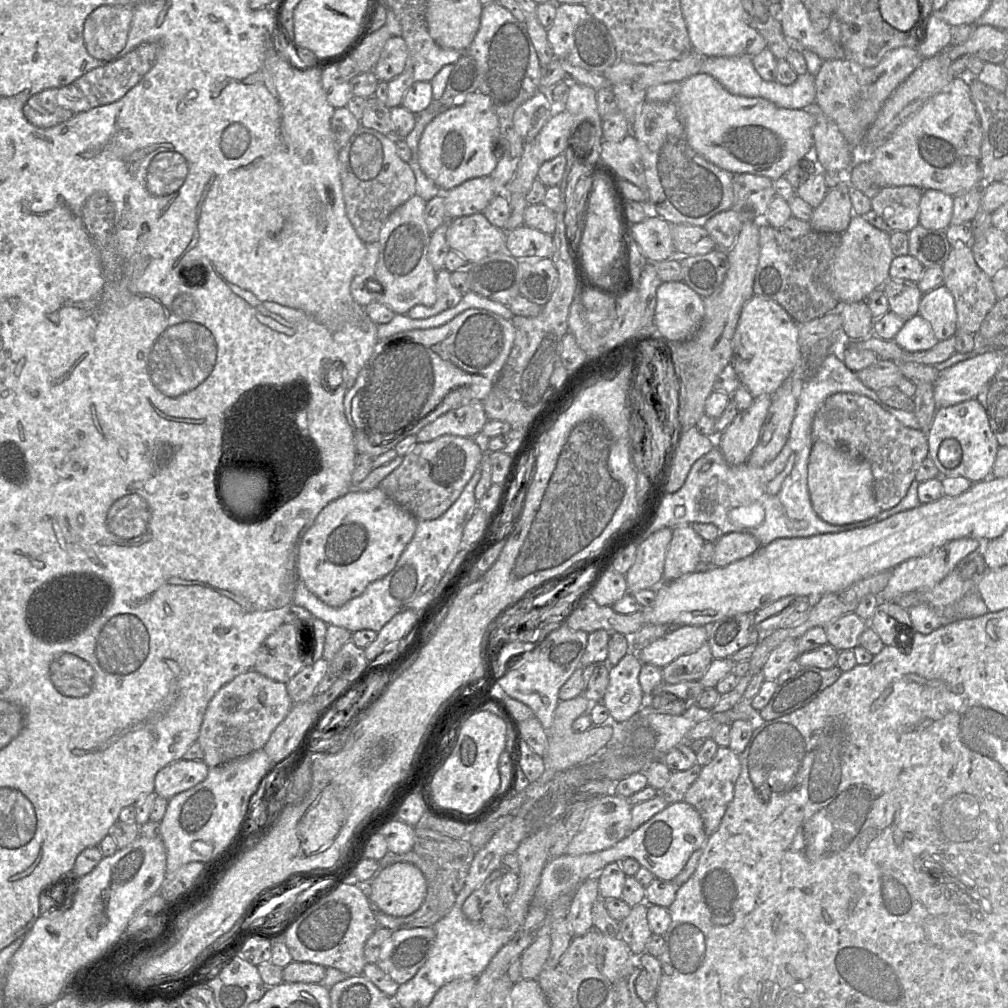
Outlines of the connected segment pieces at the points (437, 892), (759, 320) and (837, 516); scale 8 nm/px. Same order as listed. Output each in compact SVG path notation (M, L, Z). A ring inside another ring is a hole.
M425 825L414 828L414 844L406 853L389 852L380 859L379 870L394 863L412 863L418 867L427 882L426 897L418 910L409 916L395 917L379 912L375 909L375 917L379 927L391 931L412 929L418 927L433 927L453 907L456 898L464 887L471 862L476 850L472 847L467 837L454 837L432 830Z
M753 295L743 306L732 340L731 364L744 387L753 398L762 394L775 393L789 377L802 358L802 350L798 343L799 324L777 302Z
M814 441L808 462L808 490L812 507L822 520L833 525L845 525L877 516L882 509L876 502L873 484L874 478L869 462L849 454L845 449Z

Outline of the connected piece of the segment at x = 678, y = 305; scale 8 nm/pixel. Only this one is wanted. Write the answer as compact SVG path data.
M683 281L662 282L656 293L656 339L680 343L691 339L705 315L703 298Z

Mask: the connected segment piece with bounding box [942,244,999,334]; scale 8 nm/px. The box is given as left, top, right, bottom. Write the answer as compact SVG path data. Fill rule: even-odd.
M970 245L952 246L948 258L943 266L943 285L950 291L954 298L957 329L976 334L997 300L991 278L977 265L974 260Z

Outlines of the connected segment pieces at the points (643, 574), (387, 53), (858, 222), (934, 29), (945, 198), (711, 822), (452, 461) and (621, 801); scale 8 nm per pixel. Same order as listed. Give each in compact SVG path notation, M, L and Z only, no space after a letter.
M662 528L643 540L636 550L633 564L625 574L629 591L656 588L663 582L663 567L672 528Z
M391 36L372 72L379 81L388 82L403 72L407 57L405 40L401 36Z
M854 214L849 226L841 234L833 265L828 271L828 289L840 303L866 301L873 291L881 289L890 278L889 270L894 257L890 234L874 227L864 217Z
M931 15L922 32L917 49L924 59L946 50L952 44L951 26L940 18Z
M936 189L923 190L919 224L926 229L946 230L953 214L953 196Z
M718 746L713 758L702 766L699 776L684 795L684 801L694 807L701 816L707 837L717 830L728 804L733 799L734 786L740 770L738 754L729 747Z
M444 435L433 441L417 443L403 457L402 464L378 485L392 501L410 512L416 520L434 520L442 516L461 495L475 470L480 466L483 453L473 438Z
M603 795L589 801L580 831L571 840L566 854L599 852L614 846L631 832L632 804L619 795Z

